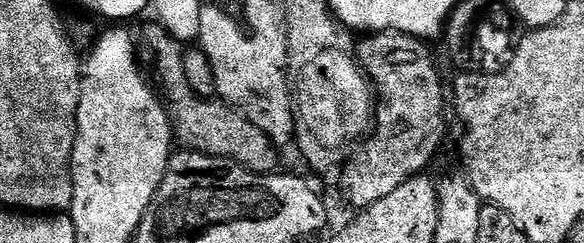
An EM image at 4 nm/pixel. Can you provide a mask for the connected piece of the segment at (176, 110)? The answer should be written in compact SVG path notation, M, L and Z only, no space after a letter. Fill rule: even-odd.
M159 23L151 24L144 29L142 53L143 56L144 53L148 56L148 61L152 64L157 79L160 80L159 88L166 102L168 119L172 122L175 140L179 144L181 141L184 144L181 146L185 150L233 161L249 169L251 173L277 172L279 165L276 164L280 161L281 150L237 109L225 105L219 99L201 99L186 79L184 49L181 42L174 40ZM162 88L164 88L164 93Z

